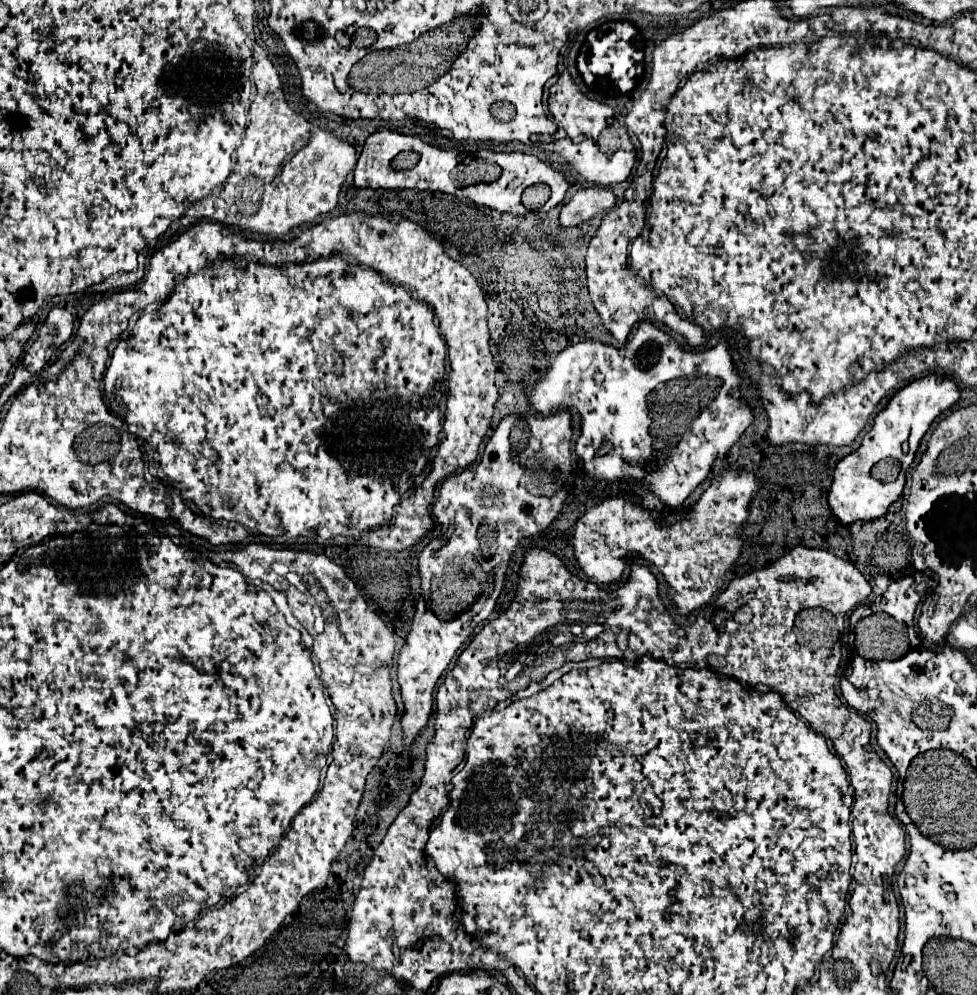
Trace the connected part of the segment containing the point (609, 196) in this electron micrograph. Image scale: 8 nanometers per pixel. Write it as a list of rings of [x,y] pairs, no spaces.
[[[583,188],[571,196],[561,208],[561,226],[577,226],[597,212],[607,212],[615,204],[615,194],[609,188]]]

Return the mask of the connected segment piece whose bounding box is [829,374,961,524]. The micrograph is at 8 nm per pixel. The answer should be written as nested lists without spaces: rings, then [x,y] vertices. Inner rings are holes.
[[[929,374],[925,378],[919,378],[907,386],[903,386],[885,406],[883,412],[877,414],[873,428],[863,438],[863,444],[845,456],[837,468],[835,468],[835,480],[829,492],[829,506],[833,514],[843,524],[853,524],[857,520],[869,522],[881,518],[887,508],[901,496],[905,488],[905,476],[907,468],[911,466],[915,452],[921,444],[921,438],[929,430],[931,422],[945,410],[949,410],[957,400],[961,392],[959,386],[951,378],[941,378],[937,374]],[[883,458],[897,458],[903,464],[903,470],[899,478],[893,484],[883,484],[871,476],[871,468],[875,462]]]

